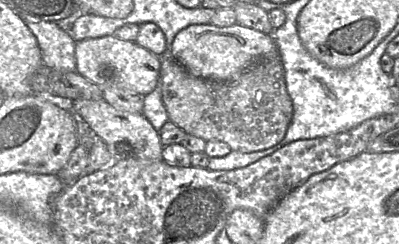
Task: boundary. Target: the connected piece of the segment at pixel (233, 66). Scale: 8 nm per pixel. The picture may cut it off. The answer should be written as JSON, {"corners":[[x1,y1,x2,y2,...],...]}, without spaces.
{"corners":[[212,24,188,26,175,36,170,54,192,75,217,81,232,80,253,62,278,56,278,47,272,35,240,24,226,27]]}

